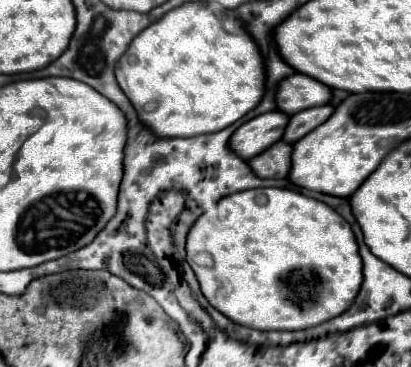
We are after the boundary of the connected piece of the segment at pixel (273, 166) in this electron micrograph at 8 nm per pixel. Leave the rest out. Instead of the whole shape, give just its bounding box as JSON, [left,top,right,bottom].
[248,140,292,178]

